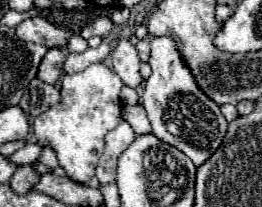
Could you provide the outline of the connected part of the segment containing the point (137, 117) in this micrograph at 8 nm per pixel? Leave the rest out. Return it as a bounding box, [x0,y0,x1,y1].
[121,103,151,135]

